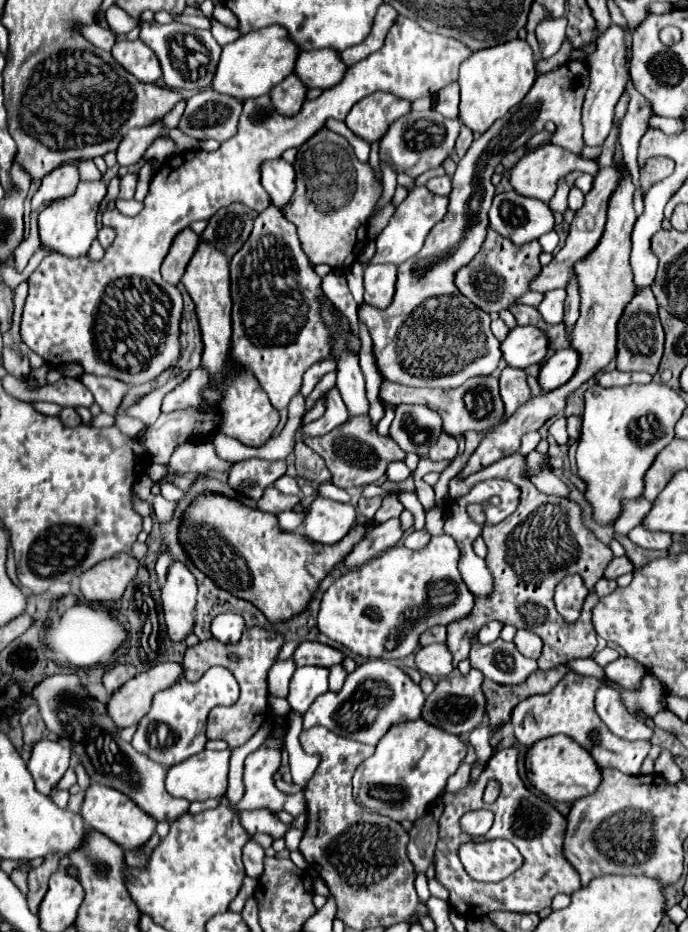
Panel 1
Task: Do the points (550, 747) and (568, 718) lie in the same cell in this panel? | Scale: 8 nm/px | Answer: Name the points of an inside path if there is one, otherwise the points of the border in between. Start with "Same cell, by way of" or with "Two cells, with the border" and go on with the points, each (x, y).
Two cells, with the border (528, 748), (536, 743), (536, 741), (540, 741), (540, 739), (562, 734), (571, 737), (576, 743), (584, 746), (592, 754), (592, 757), (601, 769)

